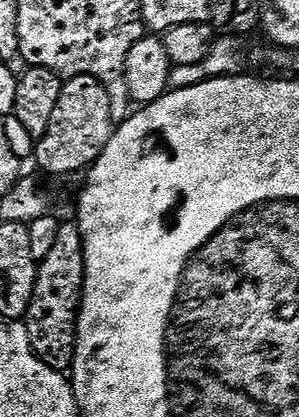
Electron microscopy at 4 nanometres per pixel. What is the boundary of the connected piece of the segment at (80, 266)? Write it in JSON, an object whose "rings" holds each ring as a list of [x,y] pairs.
{"rings":[[[69,219],[60,224],[58,235],[54,239],[54,248],[46,255],[46,259],[38,262],[36,267],[36,282],[34,283],[34,293],[38,293],[38,305],[29,307],[24,316],[23,325],[30,335],[30,347],[46,363],[46,367],[56,369],[60,373],[67,374],[72,367],[74,351],[76,350],[76,333],[68,331],[50,331],[40,327],[40,289],[76,289],[84,291],[84,272],[86,263],[84,262],[84,240],[80,234],[80,226],[75,220]]]}

